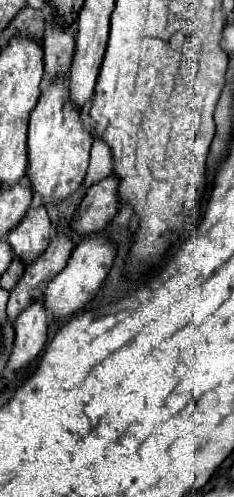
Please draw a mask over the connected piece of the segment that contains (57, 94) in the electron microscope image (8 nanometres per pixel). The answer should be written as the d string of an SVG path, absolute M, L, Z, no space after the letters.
M66 77L54 79L40 95L38 105L30 115L28 127L28 181L32 191L40 195L44 207L58 205L70 197L84 181L88 169L88 157L92 147L92 135L84 131L80 111L68 99Z

